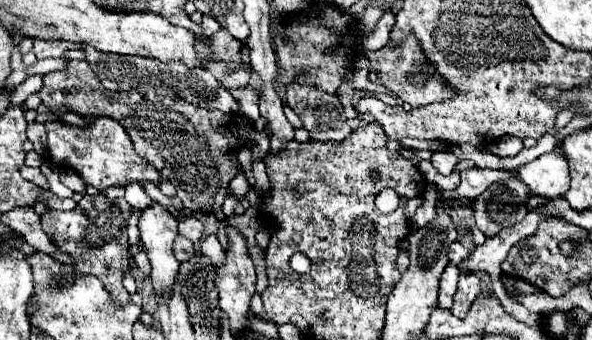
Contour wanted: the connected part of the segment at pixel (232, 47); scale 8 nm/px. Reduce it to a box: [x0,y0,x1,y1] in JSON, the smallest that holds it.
[210,29,242,71]

